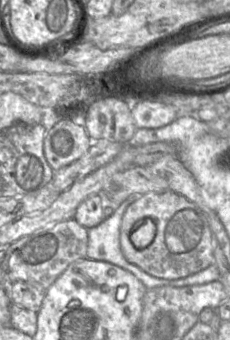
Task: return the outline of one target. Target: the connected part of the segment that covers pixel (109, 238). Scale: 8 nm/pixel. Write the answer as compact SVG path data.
M139 195L129 196L112 215L105 218L99 225L88 229L86 257L123 268L141 281L147 290L162 286L186 287L199 285L199 283L188 284L187 277L182 278L185 280L181 281L170 281L151 276L126 260L120 248L120 227L126 209L138 197Z

